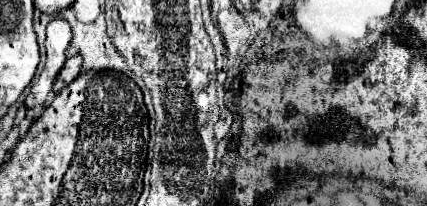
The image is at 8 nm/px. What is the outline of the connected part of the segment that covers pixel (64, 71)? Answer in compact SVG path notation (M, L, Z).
M73 54L67 58L65 66L61 68L61 74L57 76L57 82L53 86L53 92L57 94L59 90L63 90L69 82L73 82L79 74L81 74L81 64L83 64L83 58L79 54Z

